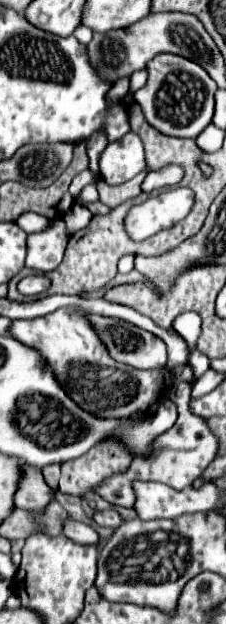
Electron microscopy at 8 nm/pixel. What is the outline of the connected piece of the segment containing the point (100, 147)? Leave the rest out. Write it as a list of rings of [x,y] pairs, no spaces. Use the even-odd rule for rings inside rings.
[[[103,130],[92,134],[86,141],[87,154],[89,157],[89,169],[95,174],[99,174],[100,154],[108,145],[107,137]]]

